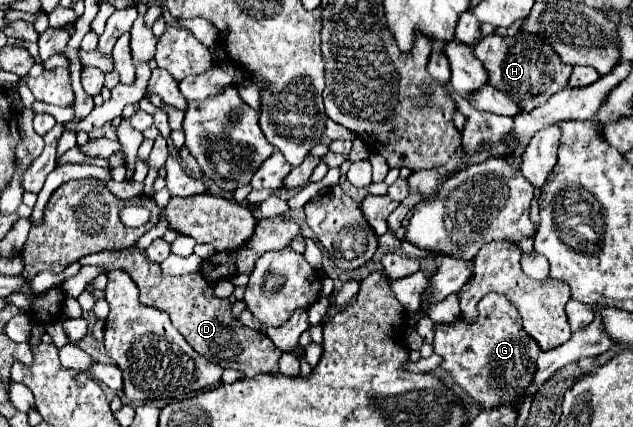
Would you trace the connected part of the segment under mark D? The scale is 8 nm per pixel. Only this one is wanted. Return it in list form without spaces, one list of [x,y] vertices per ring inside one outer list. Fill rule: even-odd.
[[[136,247],[124,251],[104,251],[88,255],[84,259],[84,265],[100,265],[104,273],[112,273],[116,269],[126,271],[140,289],[140,301],[148,307],[166,311],[172,319],[172,325],[184,335],[184,339],[192,345],[192,349],[204,355],[206,359],[214,361],[216,365],[224,369],[228,367],[242,371],[246,377],[254,377],[258,373],[278,373],[278,359],[282,351],[264,333],[240,325],[238,319],[230,315],[230,301],[218,299],[200,273],[180,277],[164,275],[160,265],[148,261],[144,249]]]

